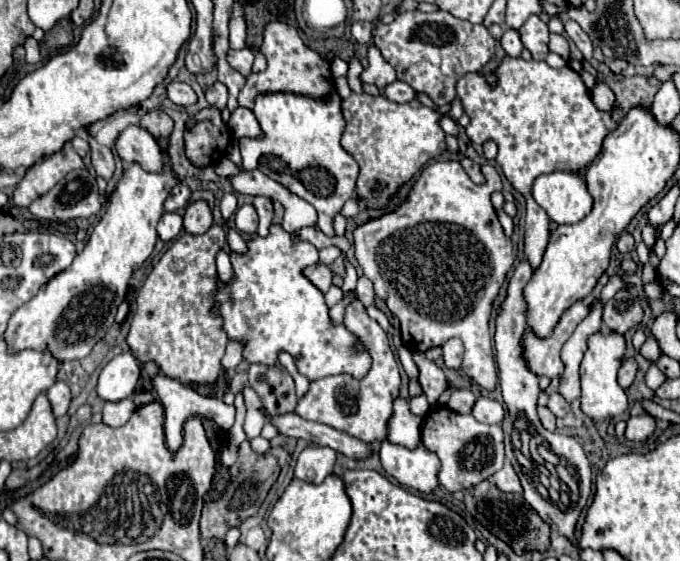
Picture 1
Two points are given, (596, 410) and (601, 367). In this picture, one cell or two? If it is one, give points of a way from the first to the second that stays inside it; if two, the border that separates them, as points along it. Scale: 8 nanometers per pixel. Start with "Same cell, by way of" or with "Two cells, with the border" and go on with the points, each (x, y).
Same cell, by way of (609, 390)

